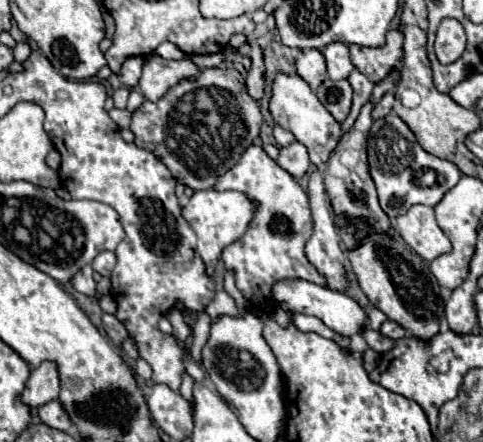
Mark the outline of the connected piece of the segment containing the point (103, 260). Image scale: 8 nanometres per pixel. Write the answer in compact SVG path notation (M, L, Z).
M101 251L101 253L93 259L93 269L95 269L99 275L103 275L103 277L109 277L113 267L115 267L115 253L113 253L113 251Z

